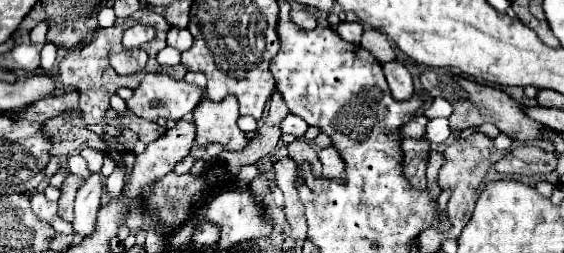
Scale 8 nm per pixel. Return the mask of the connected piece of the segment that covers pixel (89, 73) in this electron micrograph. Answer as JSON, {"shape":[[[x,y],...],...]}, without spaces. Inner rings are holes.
{"shape":[[[98,29],[94,39],[80,47],[80,49],[68,49],[66,59],[60,63],[60,81],[68,87],[74,87],[80,91],[80,111],[86,119],[88,125],[100,123],[110,109],[110,97],[116,95],[120,87],[136,87],[144,79],[144,73],[136,75],[118,75],[110,65],[108,65],[108,51],[114,51],[114,41],[120,39],[120,29]]]}

